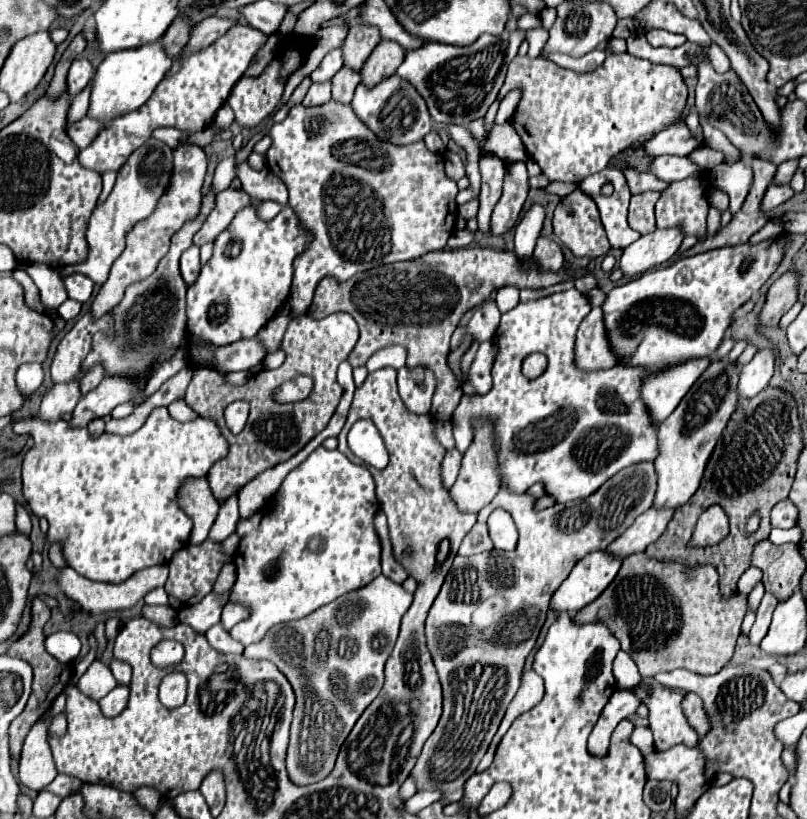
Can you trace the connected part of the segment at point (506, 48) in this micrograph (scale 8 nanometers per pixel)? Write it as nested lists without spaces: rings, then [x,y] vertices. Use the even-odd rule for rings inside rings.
[[[503,31],[501,35],[481,35],[467,47],[445,43],[427,43],[415,51],[407,51],[397,75],[413,83],[419,95],[427,101],[433,121],[445,125],[467,125],[485,117],[491,103],[505,81],[505,73],[521,43],[527,39],[523,31]]]

